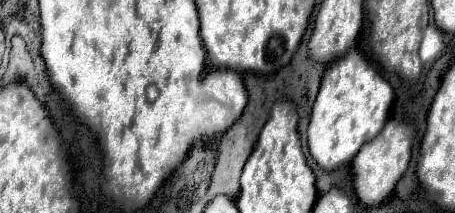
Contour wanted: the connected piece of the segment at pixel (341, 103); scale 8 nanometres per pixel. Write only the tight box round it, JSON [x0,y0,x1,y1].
[308,49,394,171]

